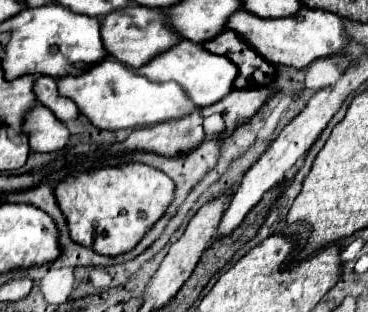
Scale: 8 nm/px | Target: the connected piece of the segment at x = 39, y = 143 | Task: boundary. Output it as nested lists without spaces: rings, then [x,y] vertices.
[[[35,104],[23,118],[23,132],[27,132],[29,146],[33,152],[55,152],[61,150],[69,140],[69,130],[55,114],[43,104]]]

